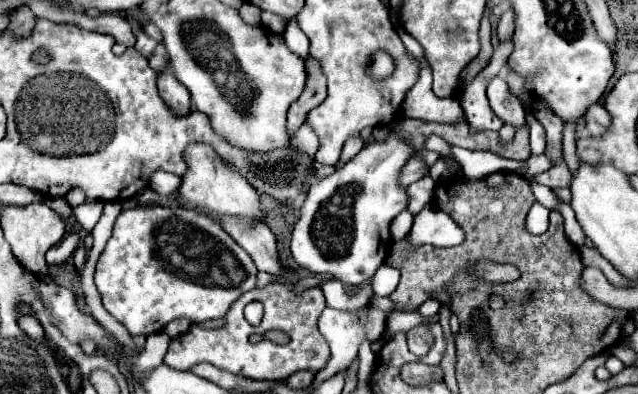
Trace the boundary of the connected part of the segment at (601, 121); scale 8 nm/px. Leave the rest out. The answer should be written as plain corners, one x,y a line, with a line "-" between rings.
592,103
588,107
588,111
584,113
584,123
586,123
586,129
590,131
590,135
602,135
606,131
606,127
610,125
610,115
608,111
600,105
600,103

